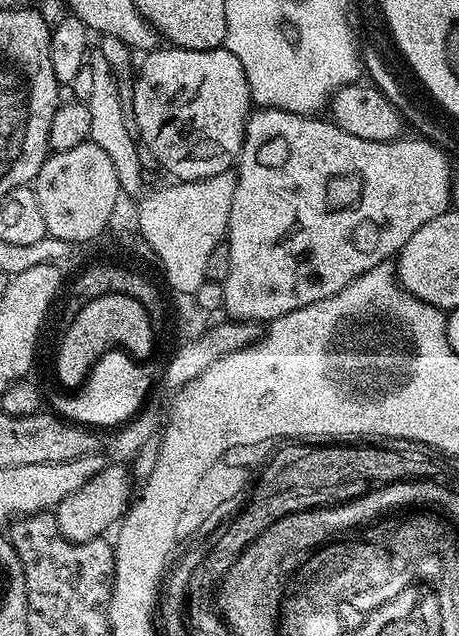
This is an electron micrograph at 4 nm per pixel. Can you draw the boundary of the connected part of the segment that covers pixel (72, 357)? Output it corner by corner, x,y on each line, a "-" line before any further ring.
108,294
91,299
80,308
81,311
69,321
60,339
60,348
56,351
56,379
64,386
61,388
79,388
101,355
109,351
119,349
135,360
148,359
147,355
152,351
154,326
151,317
147,315
147,309
134,297

